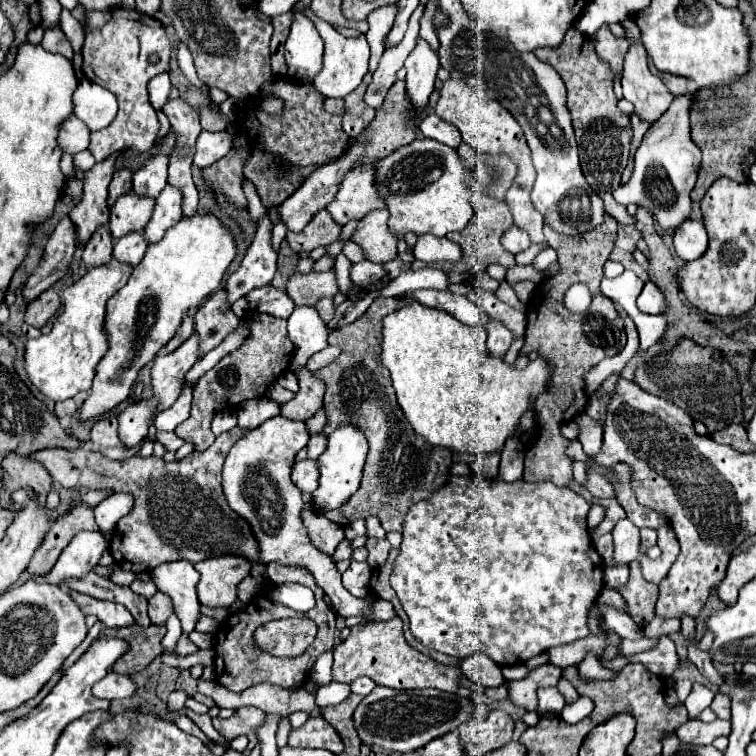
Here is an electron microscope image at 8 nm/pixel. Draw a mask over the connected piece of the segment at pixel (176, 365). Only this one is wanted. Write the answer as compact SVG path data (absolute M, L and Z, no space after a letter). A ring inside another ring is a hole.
M192 334L180 348L170 352L168 356L156 356L152 368L150 368L150 386L152 394L158 402L156 414L170 408L172 402L178 400L186 372L194 366L196 362L196 346L198 346L196 334Z

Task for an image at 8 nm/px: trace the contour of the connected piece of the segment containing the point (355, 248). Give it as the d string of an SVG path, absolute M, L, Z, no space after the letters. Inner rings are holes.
M347 241L341 251L351 262L356 263L364 260L360 247L351 241Z

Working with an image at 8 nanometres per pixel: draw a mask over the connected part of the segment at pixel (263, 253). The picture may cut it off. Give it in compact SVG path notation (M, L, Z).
M264 216L260 220L254 242L248 248L240 268L224 284L224 290L228 296L226 296L226 306L222 306L220 312L226 312L248 290L268 286L272 282L274 272L276 272L278 254L270 246L270 236L272 236L272 226L270 226L268 216Z

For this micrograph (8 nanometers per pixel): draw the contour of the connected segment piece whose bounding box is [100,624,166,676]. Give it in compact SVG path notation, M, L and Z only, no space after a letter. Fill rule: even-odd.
M138 624L124 628L104 628L100 636L104 638L122 638L128 642L128 650L114 662L112 672L116 674L134 674L144 670L156 656L164 654L162 638L166 634L166 626L148 626L142 628Z

